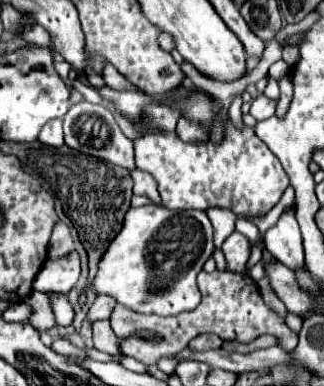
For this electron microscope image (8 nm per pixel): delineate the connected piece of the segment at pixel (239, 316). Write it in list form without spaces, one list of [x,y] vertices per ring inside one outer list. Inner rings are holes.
[[[201,271],[197,277],[197,285],[201,291],[201,303],[187,313],[179,313],[175,317],[155,317],[155,315],[141,315],[131,313],[131,309],[123,309],[123,305],[117,305],[111,313],[111,327],[117,333],[117,337],[125,339],[121,345],[121,353],[127,357],[133,357],[145,365],[155,365],[163,357],[175,357],[181,353],[187,343],[201,333],[215,333],[223,341],[239,341],[239,343],[251,343],[255,337],[263,333],[277,335],[281,339],[281,347],[291,351],[297,347],[297,335],[285,325],[285,321],[275,315],[261,299],[257,283],[247,273],[233,273],[233,271]],[[139,329],[151,329],[159,335],[163,335],[161,343],[141,341],[141,339],[127,339],[131,333]]]

